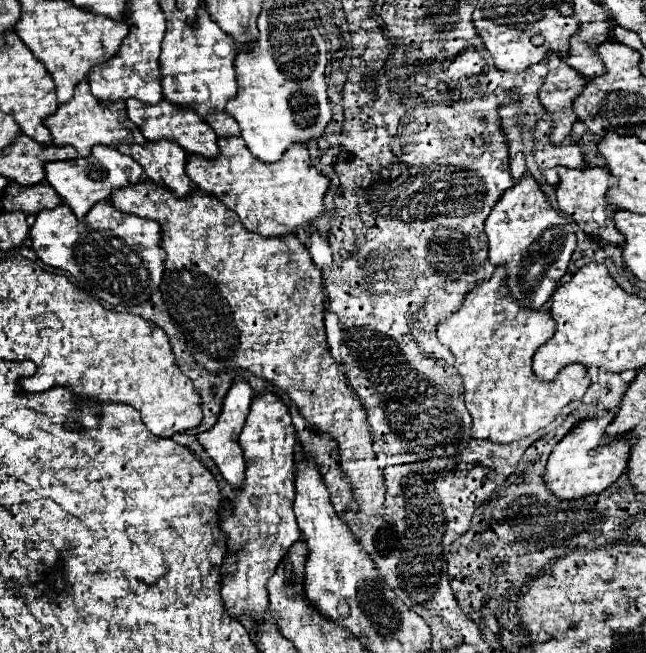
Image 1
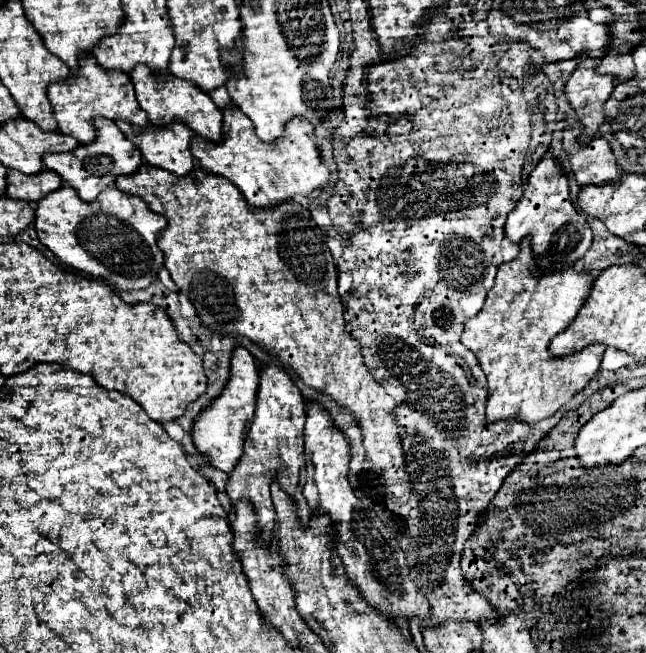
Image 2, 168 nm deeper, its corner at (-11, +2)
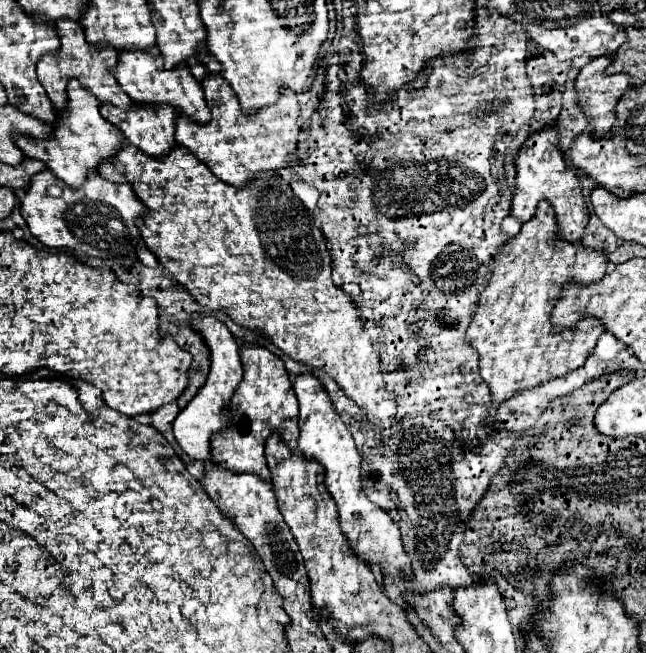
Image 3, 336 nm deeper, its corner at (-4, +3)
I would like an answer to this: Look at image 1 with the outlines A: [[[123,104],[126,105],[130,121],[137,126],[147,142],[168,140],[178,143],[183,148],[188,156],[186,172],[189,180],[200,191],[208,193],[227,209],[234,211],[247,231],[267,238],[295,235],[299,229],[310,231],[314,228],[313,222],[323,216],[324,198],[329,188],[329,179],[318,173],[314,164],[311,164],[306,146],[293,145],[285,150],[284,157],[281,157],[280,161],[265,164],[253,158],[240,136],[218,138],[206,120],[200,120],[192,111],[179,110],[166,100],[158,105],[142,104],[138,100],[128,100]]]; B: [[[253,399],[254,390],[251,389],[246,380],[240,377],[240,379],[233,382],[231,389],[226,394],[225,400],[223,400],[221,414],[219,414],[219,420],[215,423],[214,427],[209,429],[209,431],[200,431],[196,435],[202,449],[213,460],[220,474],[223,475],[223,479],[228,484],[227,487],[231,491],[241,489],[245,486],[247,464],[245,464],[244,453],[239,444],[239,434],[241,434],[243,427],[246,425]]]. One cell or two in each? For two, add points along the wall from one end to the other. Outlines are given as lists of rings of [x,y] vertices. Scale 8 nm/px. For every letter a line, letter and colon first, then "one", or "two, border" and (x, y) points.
A: two, border (218, 138), (217, 145), (219, 151), (215, 158), (207, 158), (200, 155), (188, 156)
B: one

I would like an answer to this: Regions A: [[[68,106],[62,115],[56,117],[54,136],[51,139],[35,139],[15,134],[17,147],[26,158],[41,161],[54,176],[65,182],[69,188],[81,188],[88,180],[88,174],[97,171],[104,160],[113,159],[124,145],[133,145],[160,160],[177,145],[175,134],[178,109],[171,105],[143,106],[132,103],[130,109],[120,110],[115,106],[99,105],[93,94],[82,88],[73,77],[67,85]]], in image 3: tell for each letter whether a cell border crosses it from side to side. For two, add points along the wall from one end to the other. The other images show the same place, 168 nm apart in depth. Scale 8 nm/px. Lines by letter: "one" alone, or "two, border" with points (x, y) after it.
A: two, border (100, 105), (99, 112), (120, 131), (127, 143)

